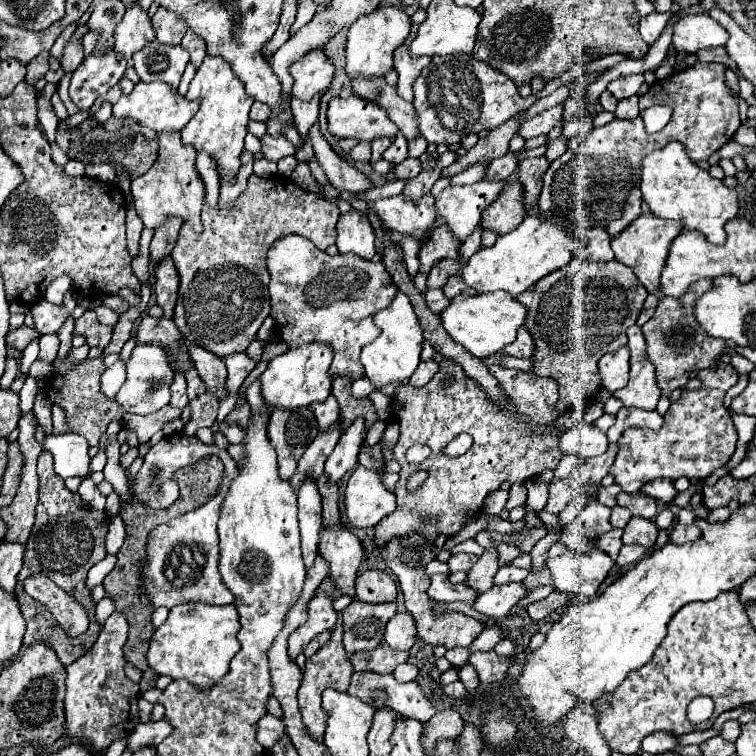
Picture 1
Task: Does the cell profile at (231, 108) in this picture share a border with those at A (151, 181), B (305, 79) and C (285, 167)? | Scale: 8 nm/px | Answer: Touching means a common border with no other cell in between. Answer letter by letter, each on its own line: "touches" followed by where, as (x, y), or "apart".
A: touches (187, 144)
B: apart
C: apart

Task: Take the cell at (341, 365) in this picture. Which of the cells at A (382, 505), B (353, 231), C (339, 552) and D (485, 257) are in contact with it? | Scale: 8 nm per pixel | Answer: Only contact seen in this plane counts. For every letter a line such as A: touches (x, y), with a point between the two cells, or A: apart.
A: apart
B: touches (357, 255)
C: apart
D: apart

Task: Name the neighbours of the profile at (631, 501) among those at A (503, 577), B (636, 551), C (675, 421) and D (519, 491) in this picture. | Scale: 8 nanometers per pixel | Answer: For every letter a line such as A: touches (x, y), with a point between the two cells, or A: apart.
A: apart
B: apart
C: touches (630, 492)
D: apart

